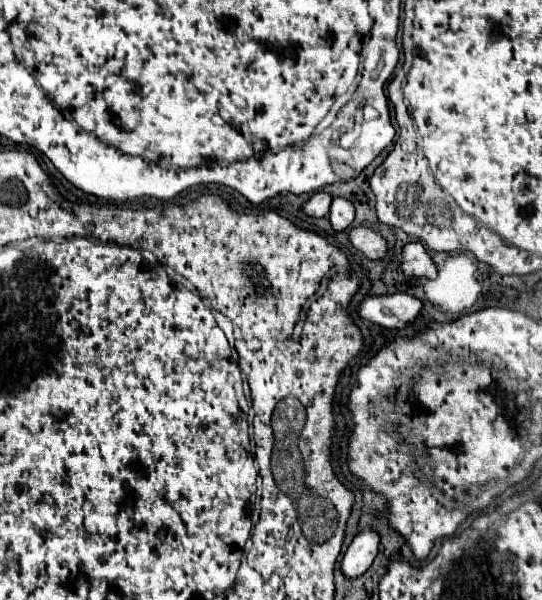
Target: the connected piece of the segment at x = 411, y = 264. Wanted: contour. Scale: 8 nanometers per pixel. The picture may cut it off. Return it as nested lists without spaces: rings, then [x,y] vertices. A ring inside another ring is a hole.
[[[407,243],[401,251],[401,273],[405,277],[429,277],[433,279],[433,261],[421,243]]]

